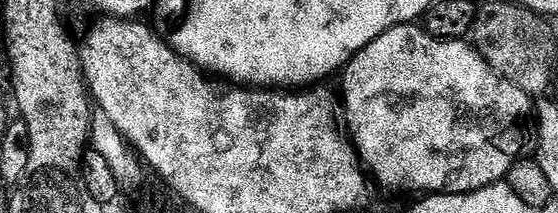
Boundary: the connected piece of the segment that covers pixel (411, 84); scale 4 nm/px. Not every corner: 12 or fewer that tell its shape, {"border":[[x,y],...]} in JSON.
{"border":[[402,23],[342,72],[359,162],[468,195],[524,154],[532,96]]}

